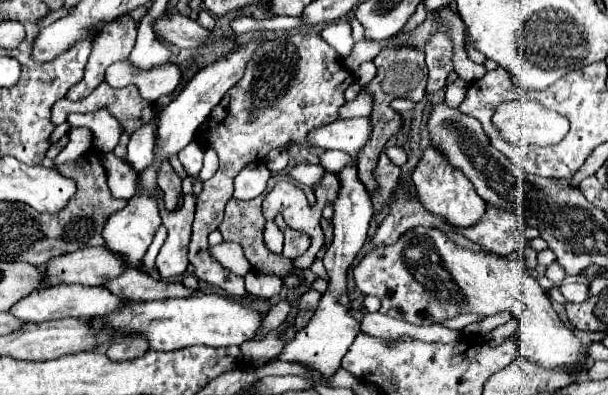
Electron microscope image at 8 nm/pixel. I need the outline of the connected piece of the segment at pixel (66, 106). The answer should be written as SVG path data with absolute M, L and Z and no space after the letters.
M101 82L93 90L93 94L83 100L77 102L69 98L57 100L51 110L51 122L59 126L65 122L69 112L95 112L101 108L109 110L111 116L117 118L117 122L127 134L133 134L137 128L141 128L143 124L155 118L155 106L145 98L141 98L135 86L125 86L117 90L111 88L107 82Z

